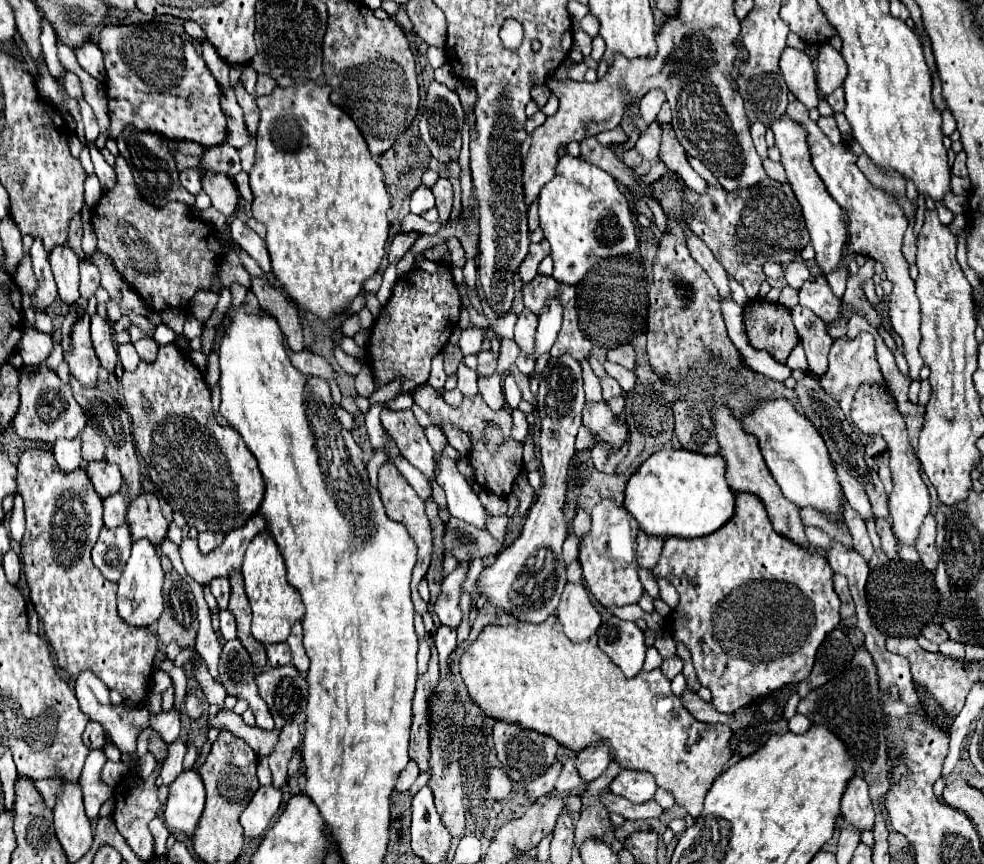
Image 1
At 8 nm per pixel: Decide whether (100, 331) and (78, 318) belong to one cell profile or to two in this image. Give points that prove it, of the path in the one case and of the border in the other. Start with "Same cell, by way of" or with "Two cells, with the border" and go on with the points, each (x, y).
Two cells, with the border (90, 317), (90, 337), (97, 358), (99, 359), (100, 367)

